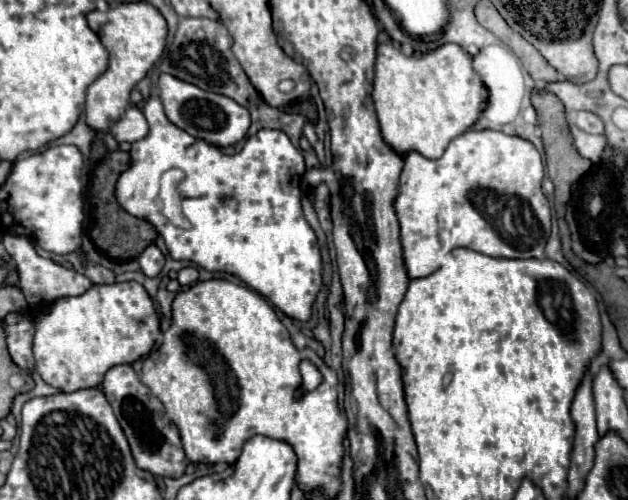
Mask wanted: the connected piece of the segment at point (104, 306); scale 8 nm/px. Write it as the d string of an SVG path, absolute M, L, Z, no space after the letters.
M134 280L110 286L96 284L82 296L58 298L50 304L48 314L36 320L36 372L46 384L62 392L96 388L112 366L146 358L158 336L160 320L142 284Z

